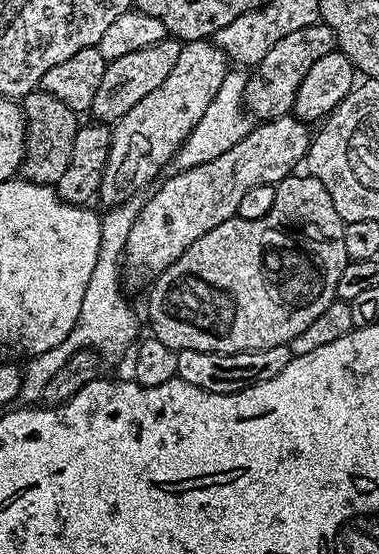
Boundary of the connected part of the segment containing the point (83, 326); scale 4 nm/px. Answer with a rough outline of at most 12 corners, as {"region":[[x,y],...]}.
{"region":[[133,196],[103,211],[98,260],[62,344],[27,359],[19,397],[39,403],[80,350],[120,354],[140,322],[120,287]]}

